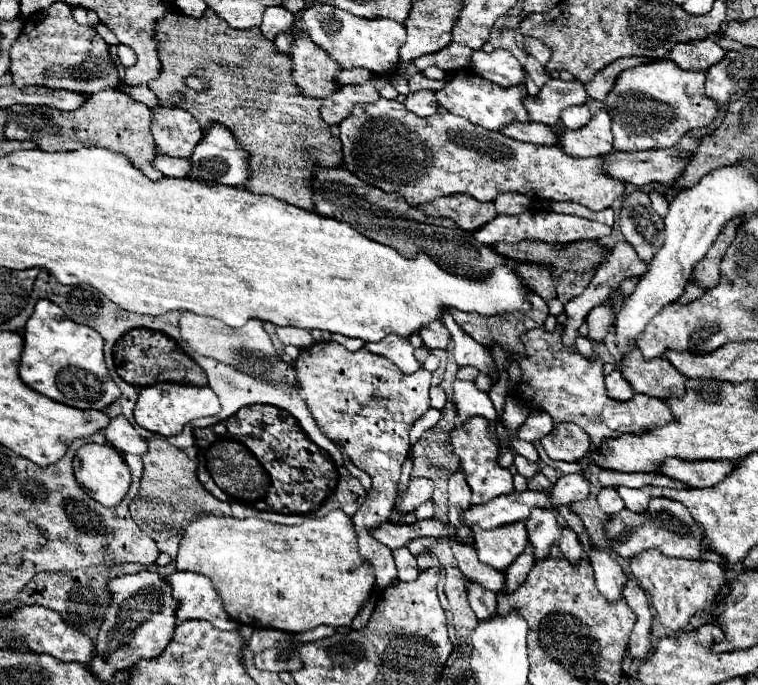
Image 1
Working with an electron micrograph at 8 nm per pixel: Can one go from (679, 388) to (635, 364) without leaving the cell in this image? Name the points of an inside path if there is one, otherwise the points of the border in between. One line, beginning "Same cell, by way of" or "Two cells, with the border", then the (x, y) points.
Same cell, by way of (656, 370)

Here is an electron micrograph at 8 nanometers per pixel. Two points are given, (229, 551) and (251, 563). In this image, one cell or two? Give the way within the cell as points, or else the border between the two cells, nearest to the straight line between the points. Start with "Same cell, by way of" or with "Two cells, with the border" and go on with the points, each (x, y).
Same cell, by way of (240, 559)

